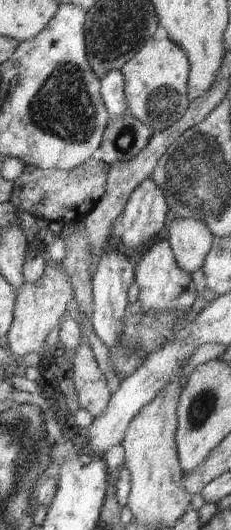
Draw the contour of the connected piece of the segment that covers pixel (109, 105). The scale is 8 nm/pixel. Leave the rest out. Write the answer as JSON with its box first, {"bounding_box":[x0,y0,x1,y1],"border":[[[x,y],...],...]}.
{"bounding_box":[96,70,127,117],"border":[[[113,70],[101,79],[101,91],[96,94],[110,117],[123,117],[127,113],[127,99],[122,72]]]}

